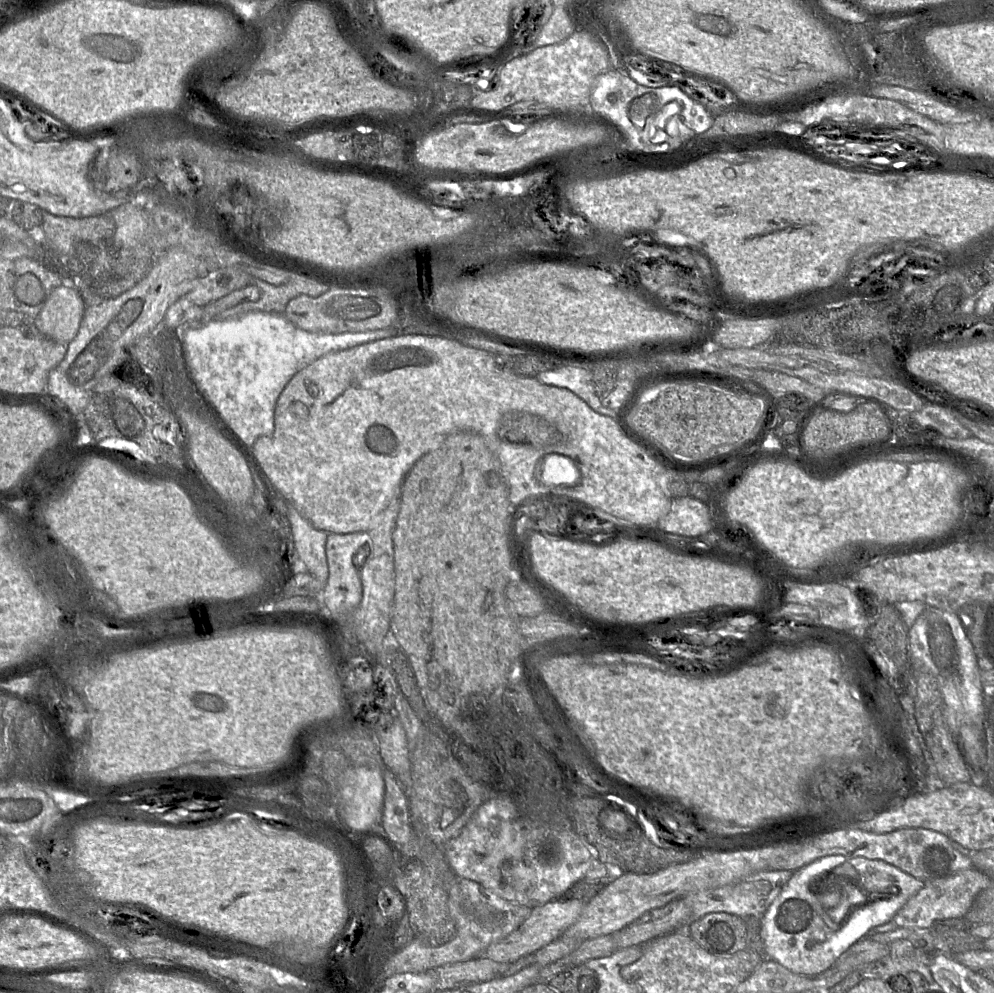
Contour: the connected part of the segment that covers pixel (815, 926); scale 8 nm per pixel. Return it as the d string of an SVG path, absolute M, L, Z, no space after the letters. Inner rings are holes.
M831 855L817 859L793 872L791 879L762 915L762 939L764 942L765 959L774 960L795 974L818 975L829 969L853 944L867 937L868 932L872 928L891 921L895 914L923 886L924 881L883 860L845 857L842 855ZM847 880L850 880L860 890L864 890L865 896L875 902L868 907L858 910L842 928L837 928L831 924L828 910L840 903L841 890L843 889L842 883Z

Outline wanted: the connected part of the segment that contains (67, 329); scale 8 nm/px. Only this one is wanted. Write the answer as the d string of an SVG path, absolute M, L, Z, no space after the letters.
M60 286L51 293L34 325L45 337L68 344L77 335L84 312L85 302L80 293Z

